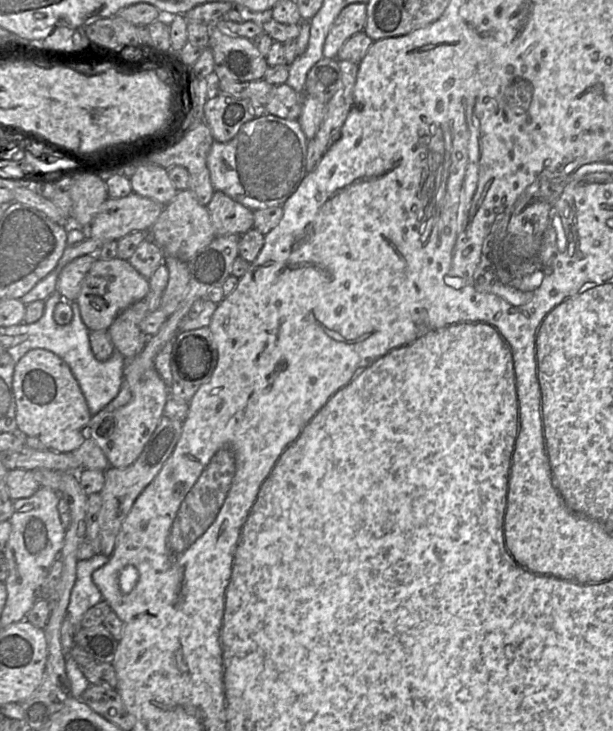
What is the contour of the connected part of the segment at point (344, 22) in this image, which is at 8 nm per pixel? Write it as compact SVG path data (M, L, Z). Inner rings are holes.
M352 3L339 13L329 29L323 45L323 57L336 58L341 46L366 24L366 4Z

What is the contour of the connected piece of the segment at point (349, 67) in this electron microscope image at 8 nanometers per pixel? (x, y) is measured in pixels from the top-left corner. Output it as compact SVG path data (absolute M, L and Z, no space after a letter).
M347 60L338 63L341 72L340 86L326 103L324 119L314 137L324 154L341 137L342 127L353 105L353 91L358 73L358 64Z

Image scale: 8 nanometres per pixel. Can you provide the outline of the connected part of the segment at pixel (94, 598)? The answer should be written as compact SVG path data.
M95 554L93 557L87 560L78 560L77 563L77 575L76 575L76 582L73 586L70 602L68 605L67 610L67 617L70 619L71 623L75 627L75 635L77 630L83 628L81 625L82 618L84 614L93 606L98 604L103 600L103 595L99 588L93 581L92 574L95 570L99 569L100 567L104 566L110 557L107 557L104 554Z

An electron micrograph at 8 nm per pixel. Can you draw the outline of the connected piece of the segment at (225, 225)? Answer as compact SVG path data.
M215 191L207 205L216 236L244 234L253 227L253 211L221 191Z

